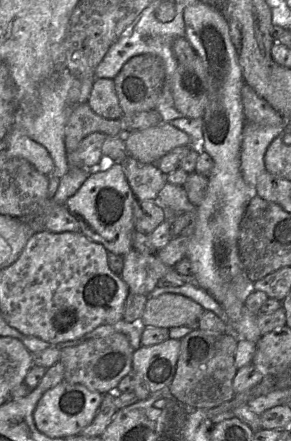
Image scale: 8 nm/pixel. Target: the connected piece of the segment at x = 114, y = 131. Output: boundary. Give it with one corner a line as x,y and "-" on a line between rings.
88,103
75,106
65,127
66,150
76,150
81,141
94,132
107,136
125,135
120,119
106,119
96,114

